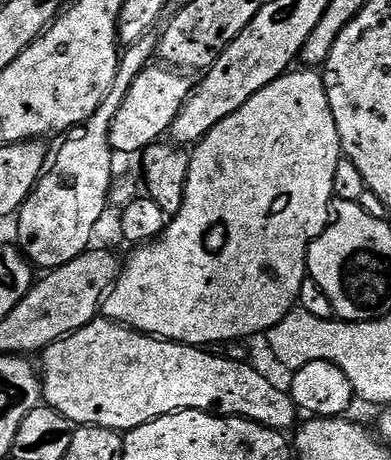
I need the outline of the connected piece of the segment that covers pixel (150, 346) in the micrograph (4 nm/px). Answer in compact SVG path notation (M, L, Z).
M97 319L43 350L42 401L47 408L58 411L71 421L73 426L93 425L117 431L137 429L183 409L201 409L204 413L222 417L245 417L247 421L257 421L267 429L277 431L291 430L297 424L298 410L292 402L291 392L284 390L283 393L270 378L263 377L258 370L240 361L215 357L212 353L215 352L195 345L161 341L158 337L137 333L126 325L117 325L115 321Z

